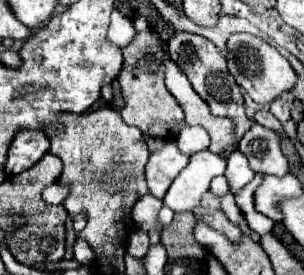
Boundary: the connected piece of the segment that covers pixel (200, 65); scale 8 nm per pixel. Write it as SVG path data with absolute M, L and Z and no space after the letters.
M177 31L171 39L169 39L169 57L181 67L181 71L189 77L193 89L207 101L207 105L211 107L213 115L219 117L229 117L235 123L235 135L243 137L249 127L253 125L251 119L245 115L245 103L243 103L243 95L239 85L235 83L235 79L229 75L227 69L227 61L225 55L211 43L205 41L205 37L199 37L195 33L187 33L187 31Z

